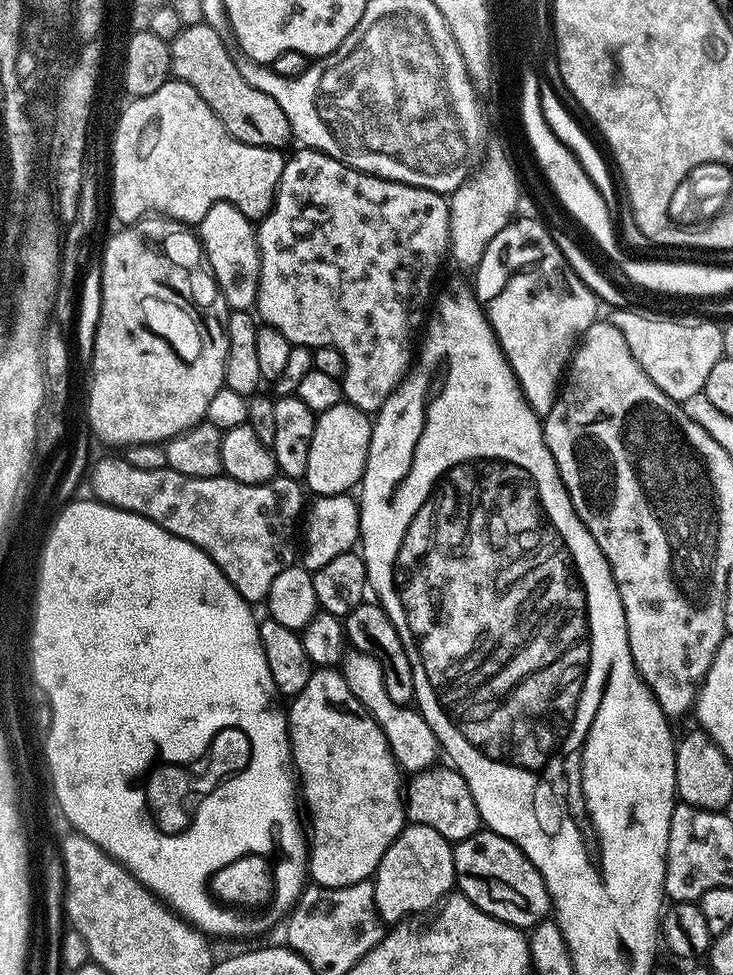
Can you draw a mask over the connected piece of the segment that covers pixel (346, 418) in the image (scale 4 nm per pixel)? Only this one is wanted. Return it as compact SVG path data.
M341 402L338 406L330 406L330 410L319 413L314 426L314 438L310 438L310 462L306 462L306 488L316 496L341 496L351 493L364 479L364 467L370 450L373 417L369 413L358 410L358 406Z

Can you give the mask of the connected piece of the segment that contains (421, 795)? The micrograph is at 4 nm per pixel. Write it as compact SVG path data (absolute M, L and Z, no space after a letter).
M451 766L423 768L407 781L404 811L409 825L434 830L437 837L449 842L459 842L481 831L482 825L474 794L466 786L466 778Z

